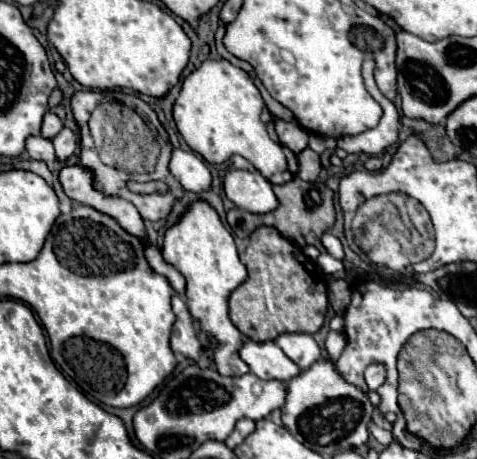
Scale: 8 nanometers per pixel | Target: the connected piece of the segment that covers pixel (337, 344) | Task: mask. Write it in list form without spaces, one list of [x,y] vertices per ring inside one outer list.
[[[330,330],[328,338],[326,338],[326,350],[332,356],[332,364],[336,364],[336,358],[342,354],[344,346],[346,346],[346,336],[342,332],[332,332]]]

